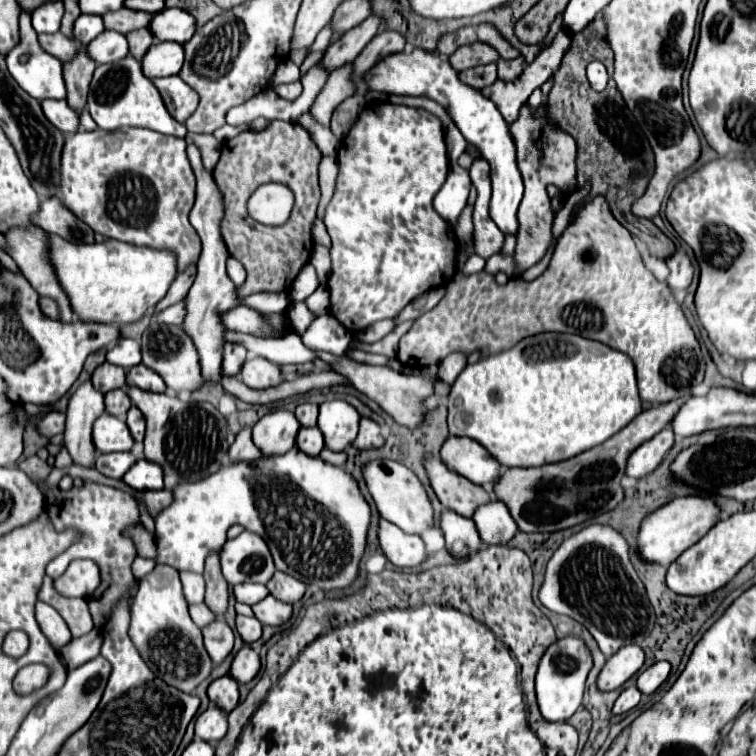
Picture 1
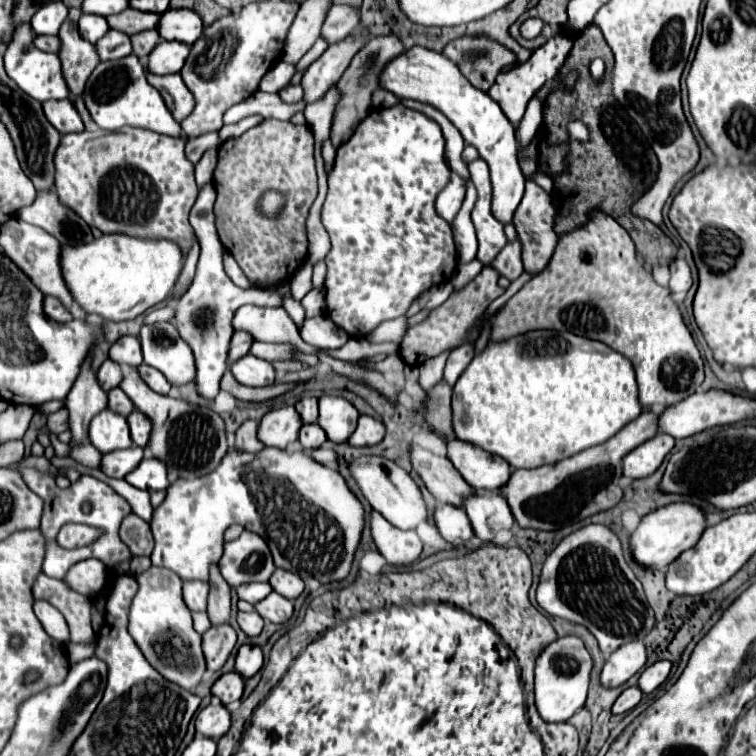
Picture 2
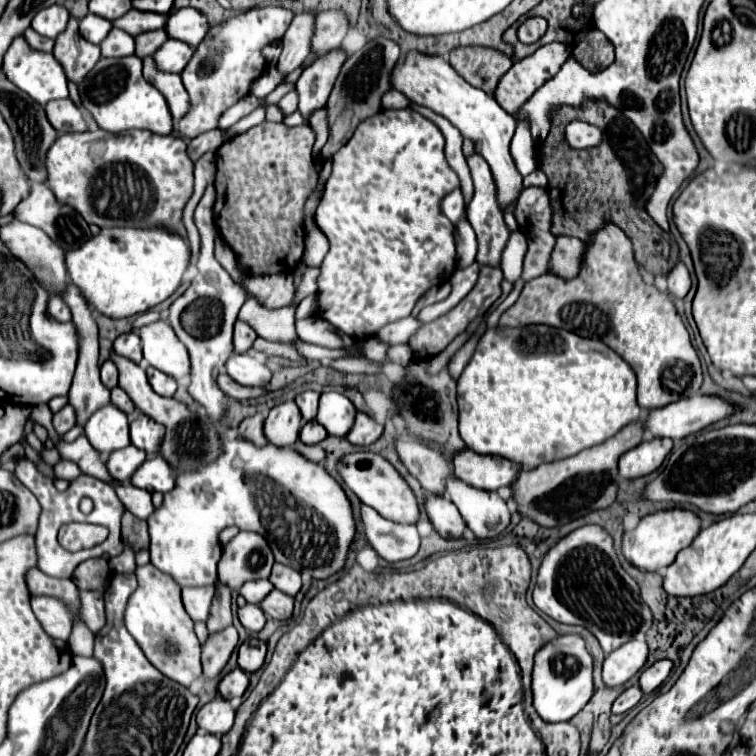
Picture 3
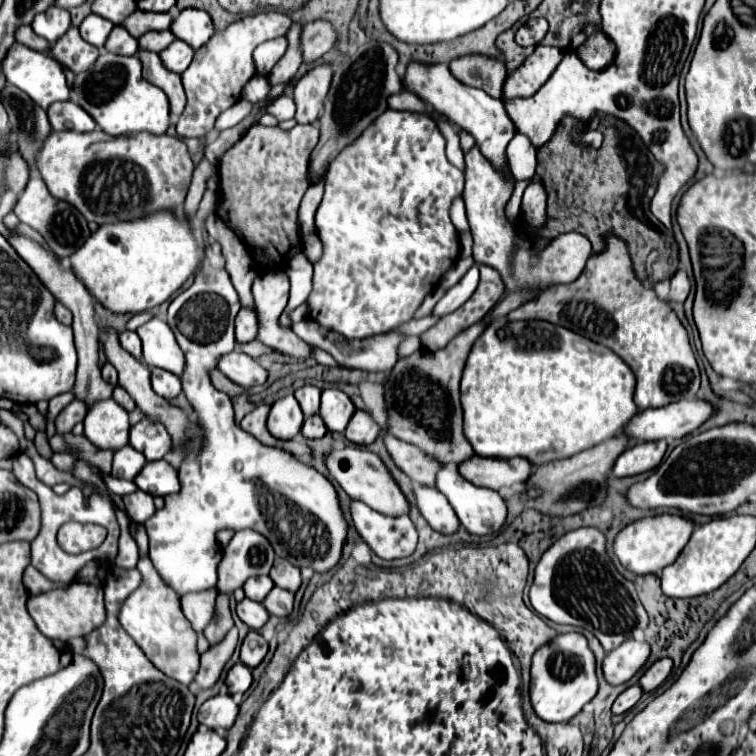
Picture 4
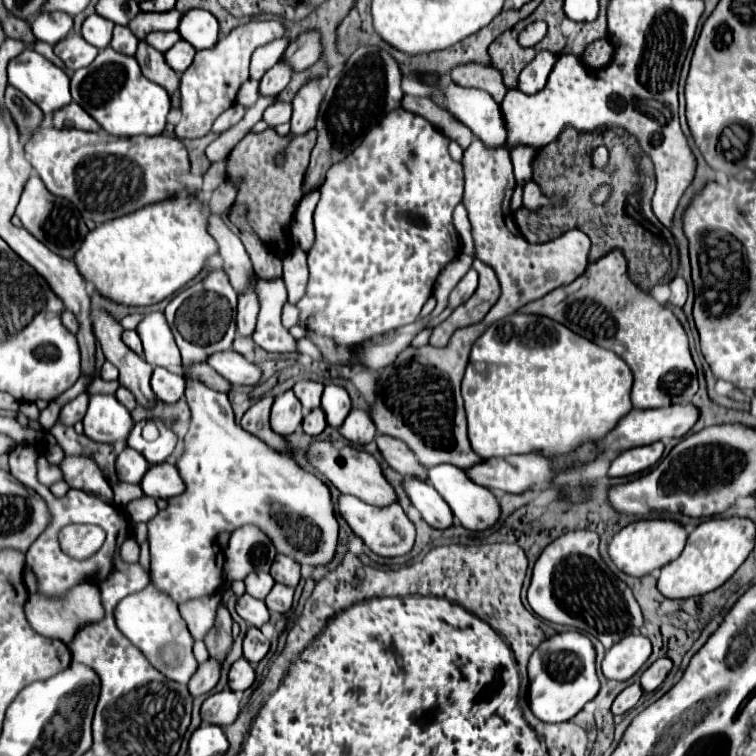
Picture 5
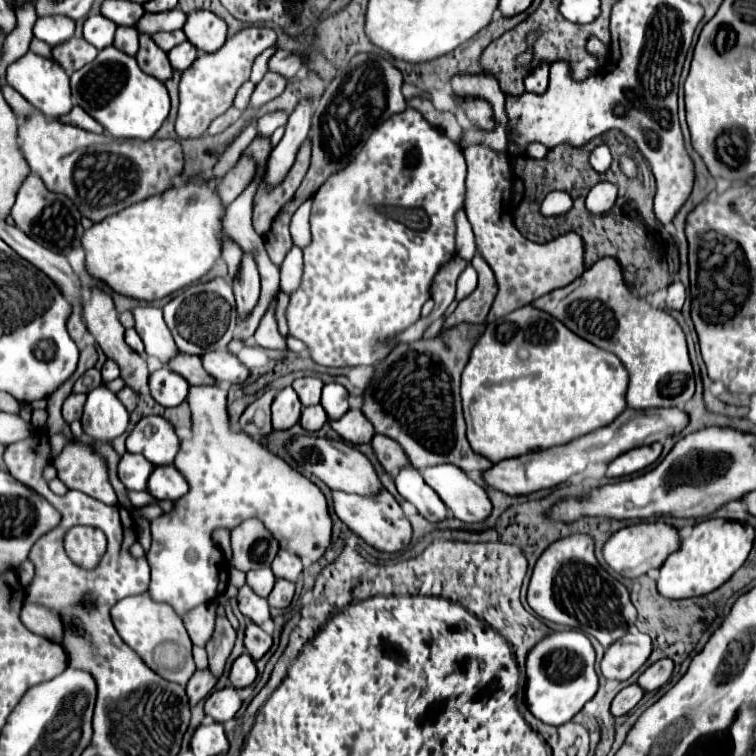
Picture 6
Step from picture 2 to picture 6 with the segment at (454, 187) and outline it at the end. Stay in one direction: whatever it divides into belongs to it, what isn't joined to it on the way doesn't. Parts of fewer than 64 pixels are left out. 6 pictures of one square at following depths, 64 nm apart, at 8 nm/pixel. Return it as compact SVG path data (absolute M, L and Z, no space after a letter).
M458 212L458 216L456 216L456 252L466 262L470 262L474 252L476 252L476 242L474 242L472 226L466 220L464 212Z

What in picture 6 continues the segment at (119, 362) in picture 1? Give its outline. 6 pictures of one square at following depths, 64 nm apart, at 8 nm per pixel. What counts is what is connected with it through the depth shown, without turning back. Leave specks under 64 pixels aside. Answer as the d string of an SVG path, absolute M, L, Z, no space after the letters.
M134 328L126 330L126 344L128 344L132 350L136 350L138 354L144 354L144 344L142 344L142 340L140 340L140 336L136 334Z

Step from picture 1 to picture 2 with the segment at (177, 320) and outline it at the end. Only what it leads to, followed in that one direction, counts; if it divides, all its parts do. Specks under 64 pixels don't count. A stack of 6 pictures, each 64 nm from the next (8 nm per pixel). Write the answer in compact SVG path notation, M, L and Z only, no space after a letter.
M164 308L164 310L154 310L144 318L144 324L154 324L154 322L171 322L174 318L174 308Z

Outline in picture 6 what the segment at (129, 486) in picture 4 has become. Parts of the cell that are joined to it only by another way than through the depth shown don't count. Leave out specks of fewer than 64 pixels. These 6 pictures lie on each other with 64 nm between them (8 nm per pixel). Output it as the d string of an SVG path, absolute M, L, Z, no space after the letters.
M130 492L130 502L136 506L136 508L144 508L148 504L154 504L154 496L150 492Z

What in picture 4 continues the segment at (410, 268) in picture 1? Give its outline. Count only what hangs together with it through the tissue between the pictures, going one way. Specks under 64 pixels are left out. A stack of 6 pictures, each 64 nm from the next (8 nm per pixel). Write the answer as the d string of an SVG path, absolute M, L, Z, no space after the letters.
M386 110L378 120L366 128L366 132L350 146L334 164L330 164L326 172L326 188L324 188L324 198L316 210L316 234L322 242L322 256L318 262L314 262L314 282L312 282L312 292L306 300L310 318L324 326L326 330L332 330L336 334L342 334L346 340L360 340L360 338L370 338L376 334L390 332L390 328L396 328L404 322L410 322L414 318L414 312L420 308L424 298L434 290L442 274L456 262L460 254L460 238L456 234L456 228L450 220L450 206L452 202L462 194L464 190L464 174L448 162L446 152L444 152L446 140L442 132L438 130L436 122L430 120L426 114L416 114L416 112L400 112L400 110Z

